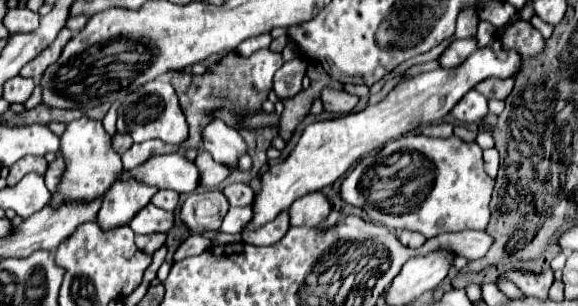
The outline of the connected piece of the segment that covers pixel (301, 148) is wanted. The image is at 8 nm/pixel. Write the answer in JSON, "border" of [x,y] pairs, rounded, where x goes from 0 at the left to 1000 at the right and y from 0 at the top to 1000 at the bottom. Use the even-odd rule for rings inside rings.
{"border":[[[853,131],[846,150],[829,157],[787,222],[756,222],[749,235],[721,242],[690,268],[673,314],[649,346],[635,346],[625,366],[604,366],[576,392],[552,392],[531,412],[503,503],[452,569],[452,614],[438,660],[438,712],[424,752],[448,752],[497,686],[517,641],[576,601],[621,516],[659,484],[666,464],[715,431],[721,412],[760,399],[825,268],[843,255],[877,255],[898,229],[898,203],[901,190],[891,176],[891,163],[874,163],[863,131]]]}

